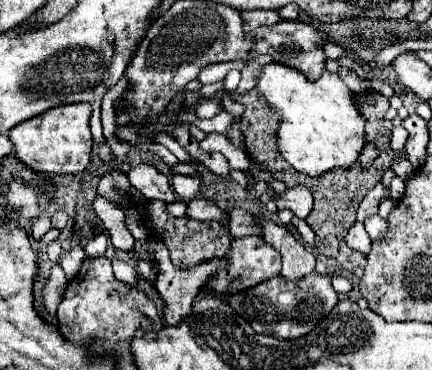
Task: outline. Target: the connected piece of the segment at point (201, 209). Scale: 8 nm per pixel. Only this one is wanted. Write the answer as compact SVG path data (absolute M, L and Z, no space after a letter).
M196 197L188 203L186 217L208 219L208 221L226 221L228 219L228 215L222 209L218 209L210 199L202 199L202 197Z

